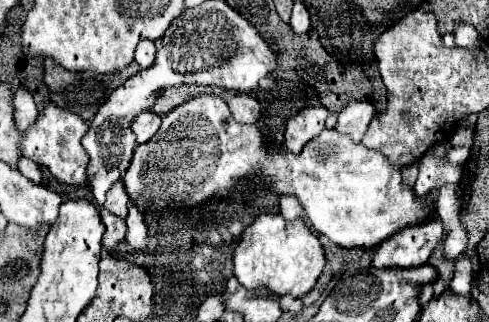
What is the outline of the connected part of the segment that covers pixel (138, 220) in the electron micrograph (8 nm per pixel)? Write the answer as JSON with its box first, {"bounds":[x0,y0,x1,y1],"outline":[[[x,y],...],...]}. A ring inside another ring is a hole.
{"bounds":[126,203,148,251],"outline":[[[130,203],[128,205],[128,219],[126,219],[128,231],[126,231],[126,241],[136,249],[142,251],[148,243],[148,229],[144,225],[144,217],[140,215],[140,211]]]}

